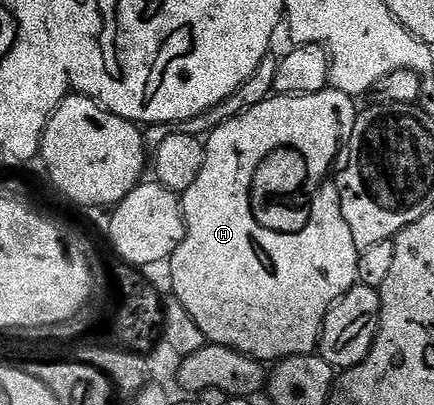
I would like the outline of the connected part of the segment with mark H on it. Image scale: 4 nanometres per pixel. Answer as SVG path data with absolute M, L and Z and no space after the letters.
M330 86L323 92L310 96L278 96L259 102L251 110L241 112L235 118L224 120L214 132L210 132L204 141L205 161L203 170L199 170L199 178L180 197L181 213L185 215L185 237L174 250L168 261L169 276L173 279L172 295L195 318L195 326L203 330L206 341L211 344L222 344L242 352L244 356L262 362L285 361L293 356L310 355L318 347L321 338L321 326L325 316L341 297L346 296L357 284L357 254L355 238L351 238L351 228L341 213L341 202L337 198L336 187L325 188L329 175L333 172L333 163L342 159L349 147L349 139L355 130L355 122L359 111L354 97L338 92Z

